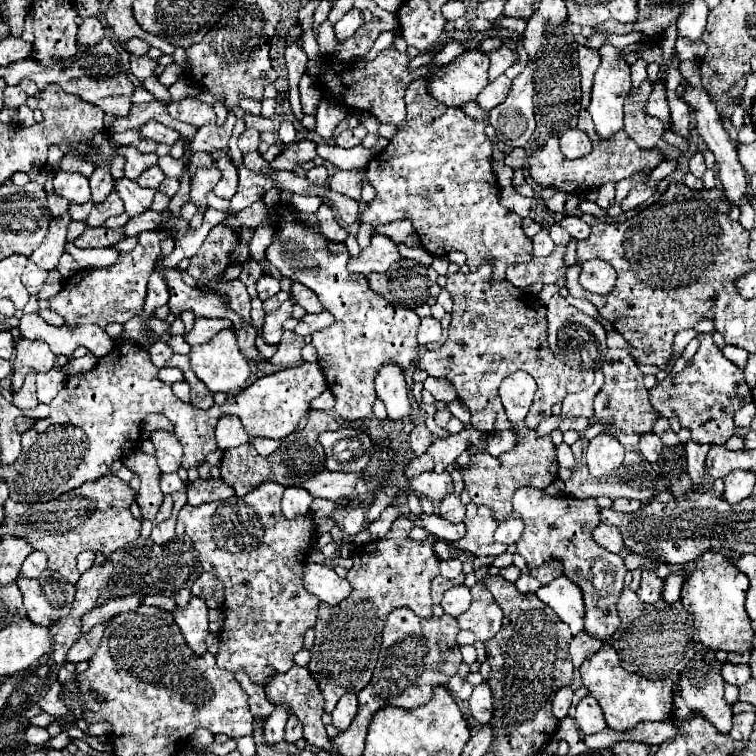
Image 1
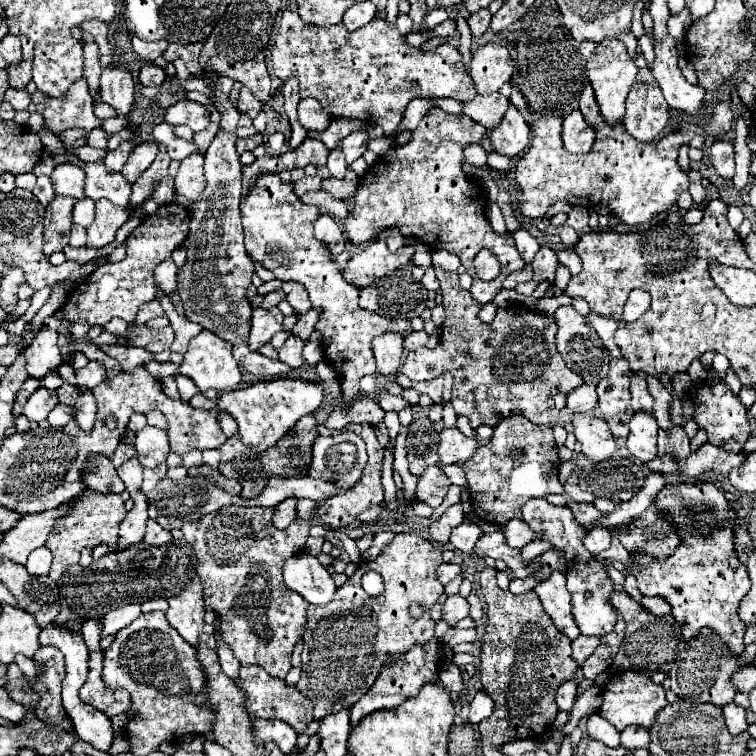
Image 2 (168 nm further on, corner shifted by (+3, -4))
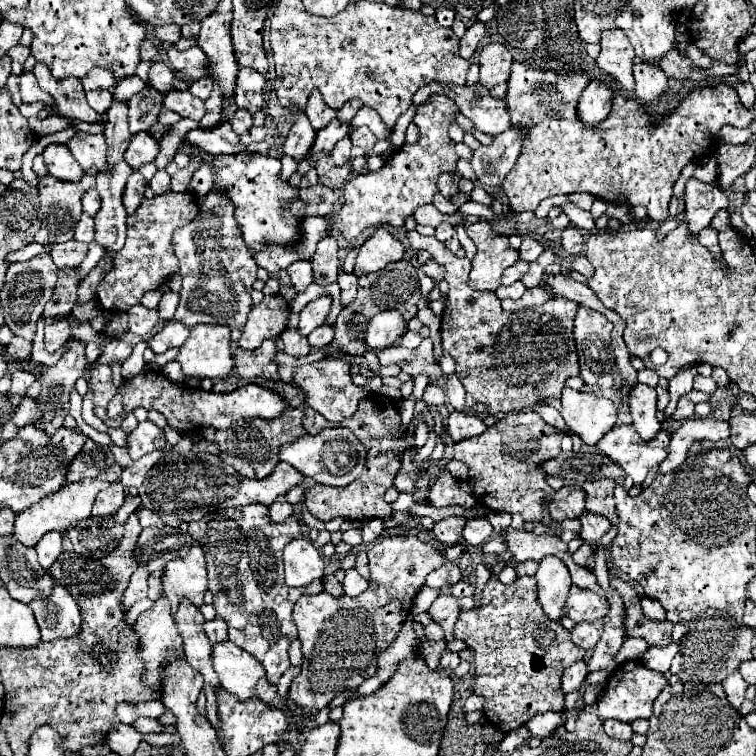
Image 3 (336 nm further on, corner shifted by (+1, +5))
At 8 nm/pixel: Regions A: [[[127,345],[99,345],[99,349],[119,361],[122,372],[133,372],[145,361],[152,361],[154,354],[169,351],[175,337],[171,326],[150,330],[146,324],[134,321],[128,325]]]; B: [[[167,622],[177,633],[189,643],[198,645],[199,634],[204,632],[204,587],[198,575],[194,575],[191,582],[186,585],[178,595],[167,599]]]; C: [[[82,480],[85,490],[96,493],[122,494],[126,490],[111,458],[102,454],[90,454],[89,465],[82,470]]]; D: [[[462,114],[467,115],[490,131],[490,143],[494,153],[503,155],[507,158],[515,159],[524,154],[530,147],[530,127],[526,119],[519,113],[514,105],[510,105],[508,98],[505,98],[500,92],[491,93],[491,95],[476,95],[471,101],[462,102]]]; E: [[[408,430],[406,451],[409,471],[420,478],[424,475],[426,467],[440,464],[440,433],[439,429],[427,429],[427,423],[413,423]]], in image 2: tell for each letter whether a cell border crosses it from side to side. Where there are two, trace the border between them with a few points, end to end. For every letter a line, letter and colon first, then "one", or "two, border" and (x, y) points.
A: two, border (127, 343), (145, 348), (153, 354)
B: one
C: one
D: two, border (509, 104), (500, 122), (490, 131)
E: one

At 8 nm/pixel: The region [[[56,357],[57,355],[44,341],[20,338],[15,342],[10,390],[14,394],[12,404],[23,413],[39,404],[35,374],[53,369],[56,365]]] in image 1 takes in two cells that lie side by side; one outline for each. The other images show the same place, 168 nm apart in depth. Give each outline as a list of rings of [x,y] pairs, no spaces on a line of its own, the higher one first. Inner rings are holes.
[[[20,338],[15,342],[12,356],[11,391],[22,387],[26,375],[44,372],[55,367],[57,355],[52,352],[48,343],[40,340]]]
[[[28,374],[24,383],[18,391],[13,392],[14,401],[12,404],[25,413],[27,410],[34,409],[39,404],[37,398],[37,387],[35,385],[35,374]]]

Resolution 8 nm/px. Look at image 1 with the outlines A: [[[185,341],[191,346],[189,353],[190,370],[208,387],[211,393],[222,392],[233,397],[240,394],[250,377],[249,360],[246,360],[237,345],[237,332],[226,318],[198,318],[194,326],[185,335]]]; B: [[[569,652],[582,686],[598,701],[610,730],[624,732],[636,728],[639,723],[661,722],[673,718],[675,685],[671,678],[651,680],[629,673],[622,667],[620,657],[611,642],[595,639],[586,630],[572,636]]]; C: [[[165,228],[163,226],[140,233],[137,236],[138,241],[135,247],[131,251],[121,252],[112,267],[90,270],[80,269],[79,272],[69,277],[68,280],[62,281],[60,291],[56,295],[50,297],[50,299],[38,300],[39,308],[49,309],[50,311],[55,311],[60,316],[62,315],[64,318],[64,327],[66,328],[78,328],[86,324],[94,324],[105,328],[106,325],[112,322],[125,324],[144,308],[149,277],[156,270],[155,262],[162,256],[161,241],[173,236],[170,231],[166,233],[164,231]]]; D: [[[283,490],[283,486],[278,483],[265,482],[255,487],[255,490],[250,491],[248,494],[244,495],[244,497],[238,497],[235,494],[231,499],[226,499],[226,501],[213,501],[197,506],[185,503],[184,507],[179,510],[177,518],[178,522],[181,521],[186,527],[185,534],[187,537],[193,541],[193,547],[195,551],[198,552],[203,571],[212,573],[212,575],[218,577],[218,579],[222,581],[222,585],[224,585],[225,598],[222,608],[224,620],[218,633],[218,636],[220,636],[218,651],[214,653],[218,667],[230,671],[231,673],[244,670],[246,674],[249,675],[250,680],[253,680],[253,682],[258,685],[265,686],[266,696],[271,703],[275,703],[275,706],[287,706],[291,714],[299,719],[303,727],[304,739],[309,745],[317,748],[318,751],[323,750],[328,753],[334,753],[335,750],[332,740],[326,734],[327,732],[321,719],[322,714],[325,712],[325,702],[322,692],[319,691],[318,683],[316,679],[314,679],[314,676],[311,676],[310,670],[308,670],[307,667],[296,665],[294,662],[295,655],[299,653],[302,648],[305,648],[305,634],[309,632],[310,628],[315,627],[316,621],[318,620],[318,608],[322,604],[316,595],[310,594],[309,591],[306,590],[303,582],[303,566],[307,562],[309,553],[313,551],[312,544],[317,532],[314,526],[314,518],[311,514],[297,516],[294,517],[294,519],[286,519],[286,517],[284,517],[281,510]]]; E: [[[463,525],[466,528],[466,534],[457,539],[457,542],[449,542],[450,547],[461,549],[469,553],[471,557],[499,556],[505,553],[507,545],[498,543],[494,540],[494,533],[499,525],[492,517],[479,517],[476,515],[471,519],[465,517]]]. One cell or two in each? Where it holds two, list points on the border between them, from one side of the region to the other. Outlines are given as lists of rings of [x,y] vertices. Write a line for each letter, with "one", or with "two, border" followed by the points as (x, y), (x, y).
A: two, border (232, 328), (219, 330), (205, 342), (191, 346)
B: two, border (603, 642), (578, 668), (578, 671)
C: one
D: two, border (294, 665), (284, 672), (277, 672), (272, 675), (264, 683), (265, 685)
E: one

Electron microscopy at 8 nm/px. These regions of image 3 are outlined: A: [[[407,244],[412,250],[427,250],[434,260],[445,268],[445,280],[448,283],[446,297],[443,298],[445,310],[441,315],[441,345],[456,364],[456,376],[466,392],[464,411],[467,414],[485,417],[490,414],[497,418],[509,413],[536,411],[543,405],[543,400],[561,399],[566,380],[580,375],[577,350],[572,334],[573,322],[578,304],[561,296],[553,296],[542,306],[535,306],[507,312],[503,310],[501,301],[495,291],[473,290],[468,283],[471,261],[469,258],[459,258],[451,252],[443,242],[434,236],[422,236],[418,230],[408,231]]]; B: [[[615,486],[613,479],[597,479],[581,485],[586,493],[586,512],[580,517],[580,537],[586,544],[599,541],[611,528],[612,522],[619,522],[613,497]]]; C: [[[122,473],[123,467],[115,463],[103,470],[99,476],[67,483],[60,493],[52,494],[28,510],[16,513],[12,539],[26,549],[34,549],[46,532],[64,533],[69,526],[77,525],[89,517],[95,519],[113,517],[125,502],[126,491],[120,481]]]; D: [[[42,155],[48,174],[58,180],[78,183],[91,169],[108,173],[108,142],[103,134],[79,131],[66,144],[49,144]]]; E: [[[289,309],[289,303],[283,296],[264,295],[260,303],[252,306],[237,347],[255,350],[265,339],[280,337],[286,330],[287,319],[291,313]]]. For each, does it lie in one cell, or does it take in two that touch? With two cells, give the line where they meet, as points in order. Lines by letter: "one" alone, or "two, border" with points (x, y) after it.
A: one
B: two, border (586, 511), (602, 514), (611, 523)
C: two, border (119, 481), (113, 481), (96, 496), (90, 509), (90, 516)
D: two, border (66, 144), (66, 147), (84, 172)
E: one

